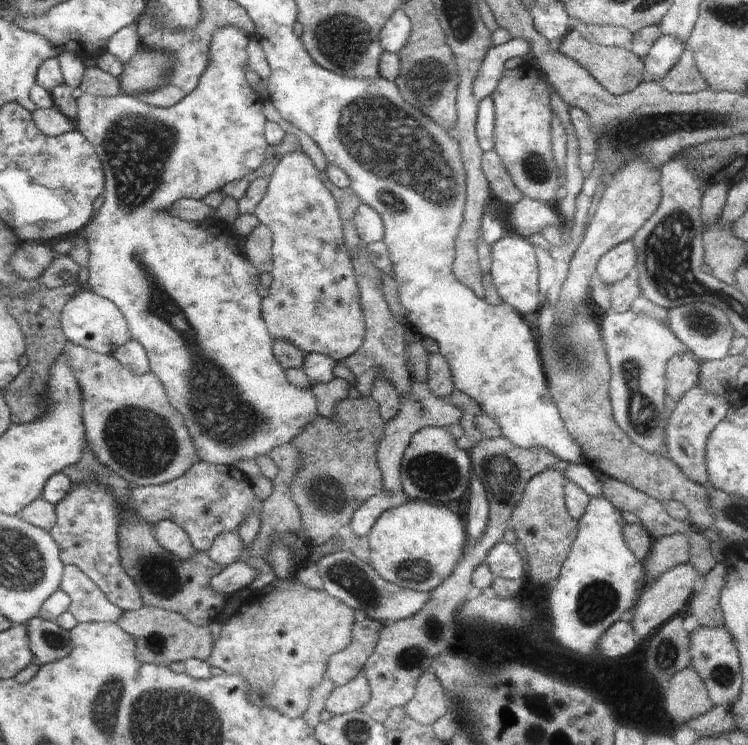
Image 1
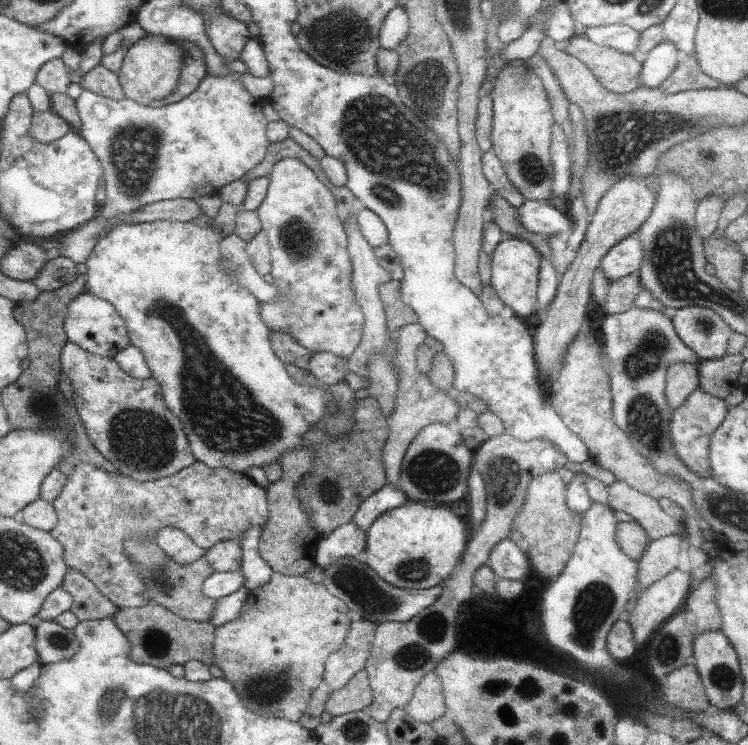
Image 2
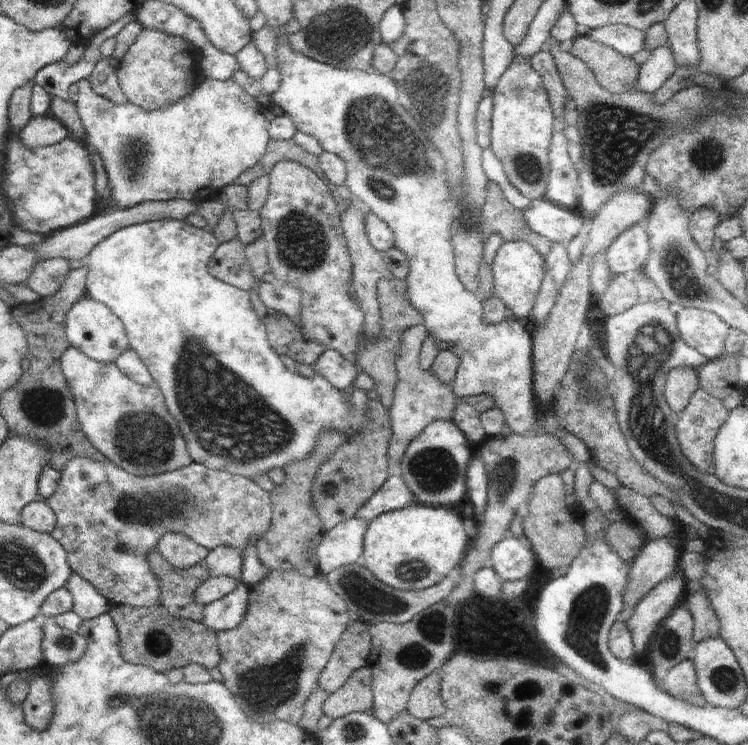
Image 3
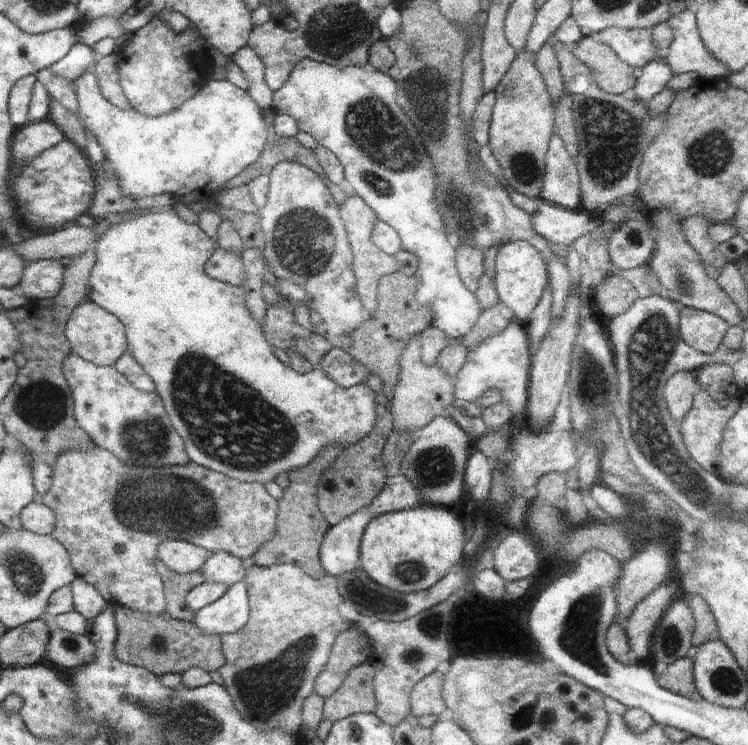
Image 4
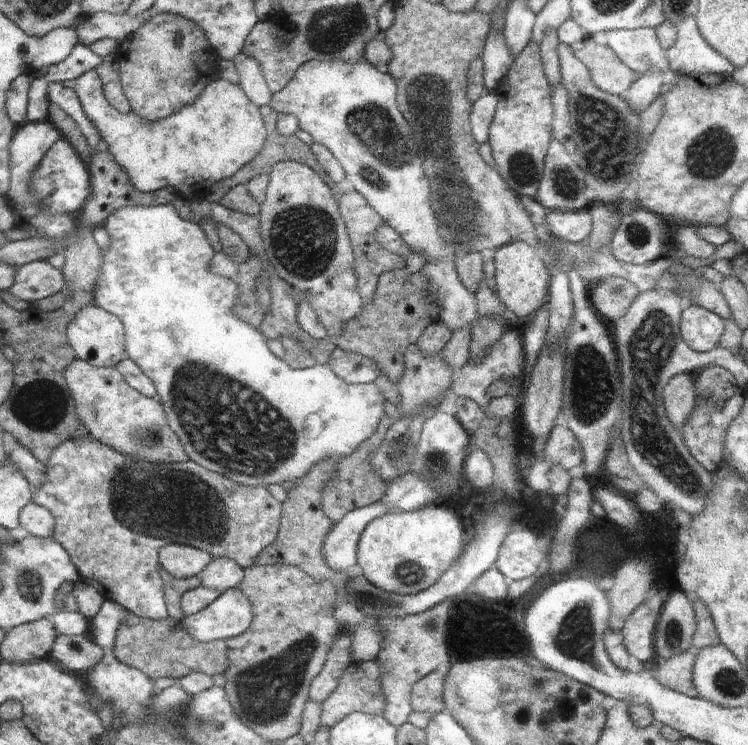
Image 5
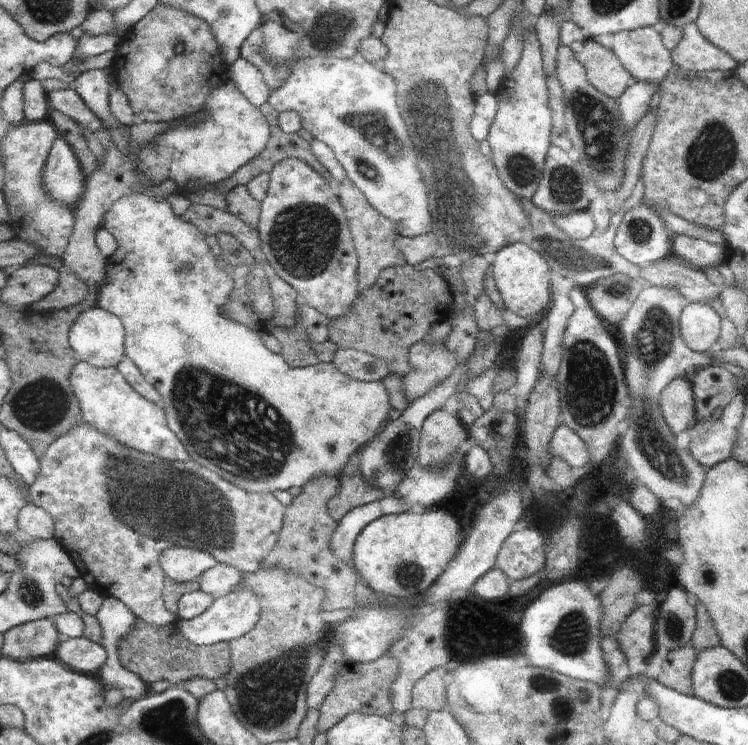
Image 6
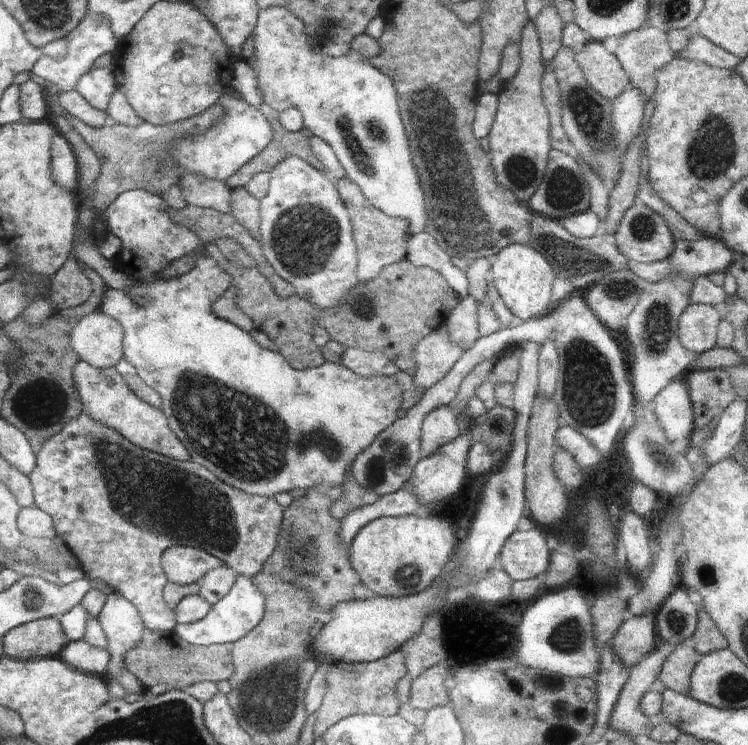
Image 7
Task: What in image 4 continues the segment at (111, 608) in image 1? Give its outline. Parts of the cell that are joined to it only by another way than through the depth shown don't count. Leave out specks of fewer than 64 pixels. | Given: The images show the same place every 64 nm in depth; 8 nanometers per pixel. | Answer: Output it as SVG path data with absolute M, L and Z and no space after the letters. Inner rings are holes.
M76 577L69 587L73 594L74 610L85 619L93 619L110 604L100 596L96 588L80 577Z

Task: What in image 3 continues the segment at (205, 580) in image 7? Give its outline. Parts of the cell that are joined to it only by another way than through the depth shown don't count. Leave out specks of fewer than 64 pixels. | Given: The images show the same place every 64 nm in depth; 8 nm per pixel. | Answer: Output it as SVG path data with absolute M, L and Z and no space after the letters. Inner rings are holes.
M220 545L209 551L204 566L210 577L231 576L238 582L242 574L243 555L235 548Z

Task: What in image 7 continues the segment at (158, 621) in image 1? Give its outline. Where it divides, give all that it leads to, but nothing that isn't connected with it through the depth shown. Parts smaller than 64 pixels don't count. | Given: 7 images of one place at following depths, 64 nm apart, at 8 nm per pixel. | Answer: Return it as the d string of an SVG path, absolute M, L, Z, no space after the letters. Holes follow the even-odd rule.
M144 627L140 642L128 652L123 654L124 666L141 682L145 690L149 690L155 684L165 684L168 690L180 689L192 683L200 681L210 681L217 683L220 680L229 680L235 671L233 658L231 655L231 646L228 644L215 645L193 645L182 640L174 630L168 631L151 631Z

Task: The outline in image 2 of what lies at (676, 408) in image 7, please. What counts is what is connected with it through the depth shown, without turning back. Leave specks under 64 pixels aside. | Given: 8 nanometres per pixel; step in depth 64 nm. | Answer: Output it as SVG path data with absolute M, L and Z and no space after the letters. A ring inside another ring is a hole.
M687 362L672 363L667 368L665 395L675 409L693 391L700 388L696 365Z

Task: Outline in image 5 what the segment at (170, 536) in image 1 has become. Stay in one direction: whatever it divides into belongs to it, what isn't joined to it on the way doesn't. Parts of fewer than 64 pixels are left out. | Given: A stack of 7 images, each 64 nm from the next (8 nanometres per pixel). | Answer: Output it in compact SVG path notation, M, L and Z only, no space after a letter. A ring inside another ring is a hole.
M178 543L164 545L158 557L160 566L179 579L197 575L212 559L206 551Z

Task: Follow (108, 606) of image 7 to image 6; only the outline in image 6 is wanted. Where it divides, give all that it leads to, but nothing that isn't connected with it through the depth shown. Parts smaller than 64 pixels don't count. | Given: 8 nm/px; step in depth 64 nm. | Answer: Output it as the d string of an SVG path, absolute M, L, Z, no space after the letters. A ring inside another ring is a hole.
M114 597L104 598L100 610L96 613L96 620L99 622L101 628L99 644L102 645L102 648L106 649L107 661L99 668L94 676L96 677L96 680L99 680L102 686L104 686L104 690L107 691L111 688L117 688L122 692L124 698L130 698L132 702L149 696L151 692L150 685L146 684L138 674L128 670L120 662L117 653L120 637L127 635L132 630L136 617L137 616L128 608L128 606L126 606L126 604Z

